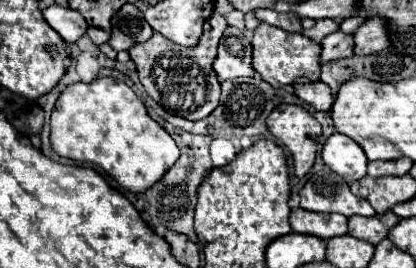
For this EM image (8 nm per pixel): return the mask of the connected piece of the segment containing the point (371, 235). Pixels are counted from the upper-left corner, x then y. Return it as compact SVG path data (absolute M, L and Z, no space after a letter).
M385 211L381 215L373 215L369 219L365 217L349 217L349 235L357 239L365 239L373 245L377 245L381 239L387 237L389 229L399 221L399 217L393 211Z

